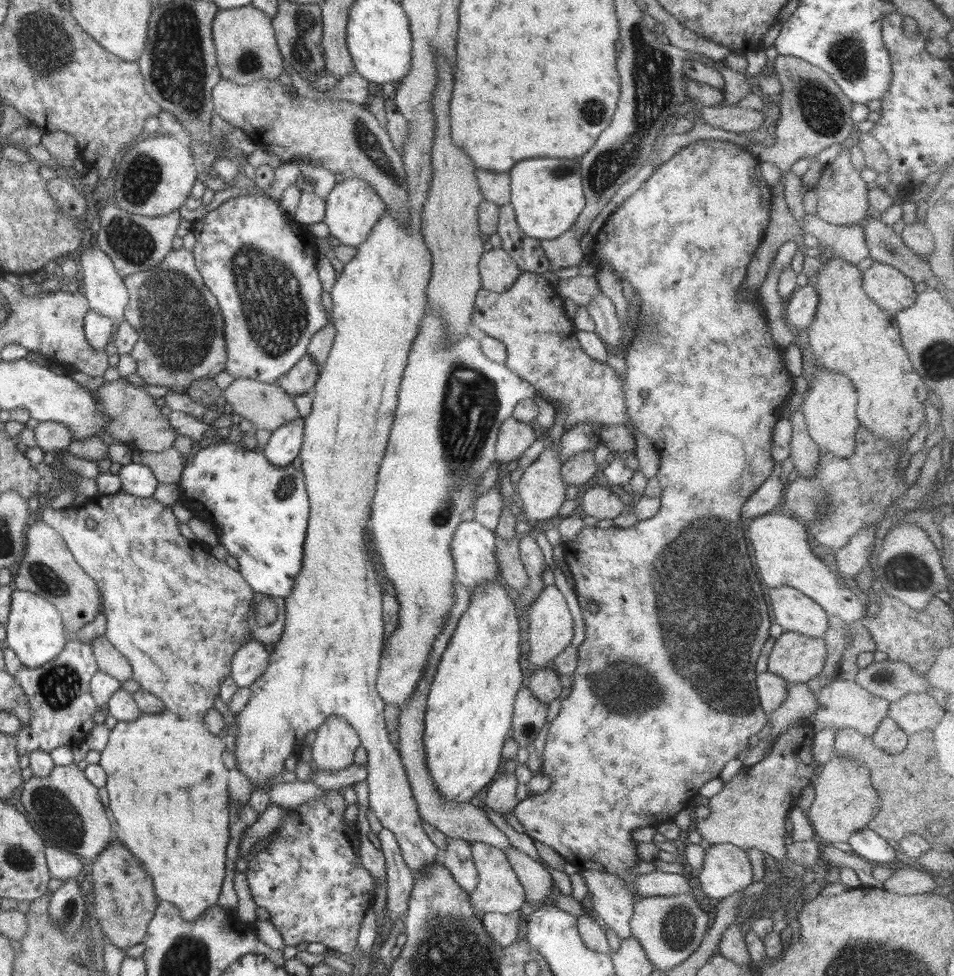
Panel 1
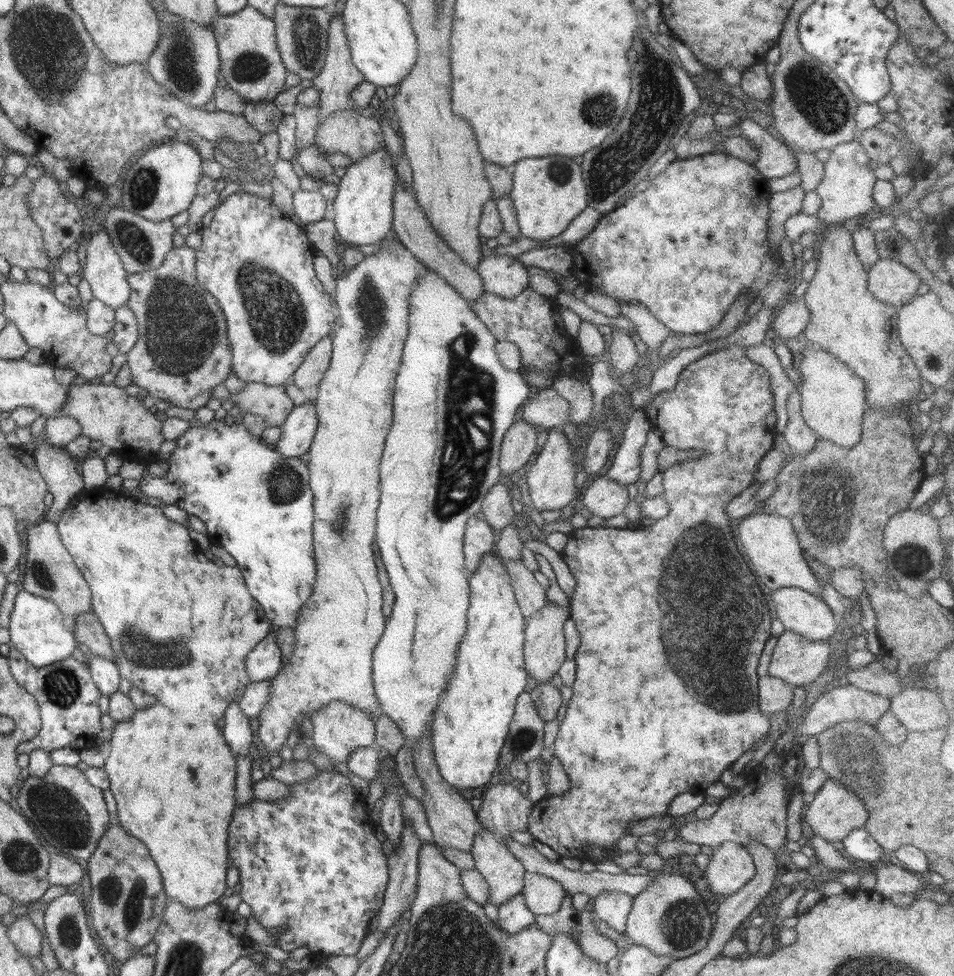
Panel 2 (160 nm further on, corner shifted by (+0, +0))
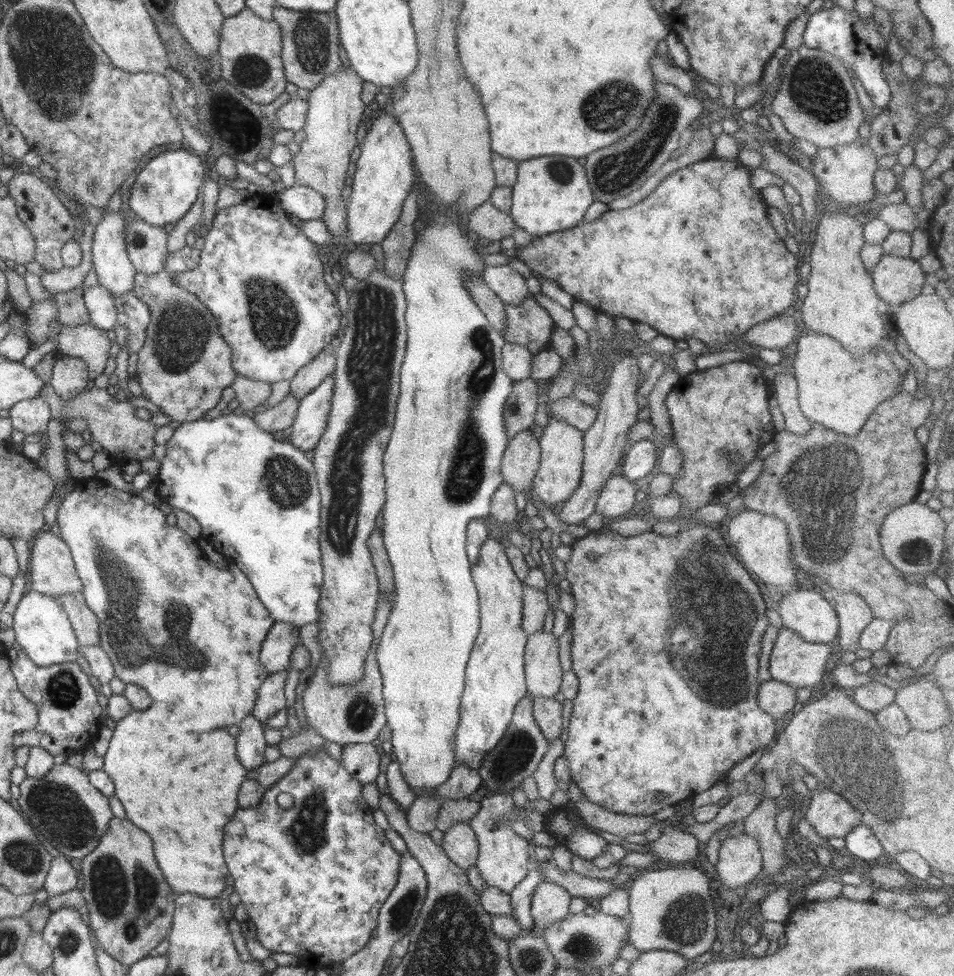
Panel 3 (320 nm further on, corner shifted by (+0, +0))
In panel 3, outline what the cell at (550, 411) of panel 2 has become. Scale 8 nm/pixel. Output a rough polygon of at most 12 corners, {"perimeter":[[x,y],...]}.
{"perimeter":[[576,397],[547,403],[558,417],[584,432],[599,408]]}

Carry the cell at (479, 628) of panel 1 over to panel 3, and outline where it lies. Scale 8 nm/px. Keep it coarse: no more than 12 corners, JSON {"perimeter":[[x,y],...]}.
{"perimeter":[[487,538],[455,766],[475,771],[526,697],[523,592]]}

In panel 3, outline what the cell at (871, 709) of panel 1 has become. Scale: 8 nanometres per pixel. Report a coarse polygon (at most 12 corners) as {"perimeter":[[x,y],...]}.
{"perimeter":[[878,681],[858,684],[851,698],[877,714],[895,702],[894,689]]}

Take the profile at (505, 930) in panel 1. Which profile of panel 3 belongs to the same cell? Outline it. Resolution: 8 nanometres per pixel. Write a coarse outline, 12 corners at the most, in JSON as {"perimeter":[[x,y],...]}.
{"perimeter":[[534,869],[510,893],[512,917],[522,929],[534,930],[531,898],[539,882]]}

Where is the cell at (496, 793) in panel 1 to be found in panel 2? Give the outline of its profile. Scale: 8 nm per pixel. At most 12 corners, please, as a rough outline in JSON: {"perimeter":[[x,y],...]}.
{"perimeter":[[510,784],[486,792],[475,869],[501,905],[523,891],[525,866],[505,843],[528,831],[534,803]]}

